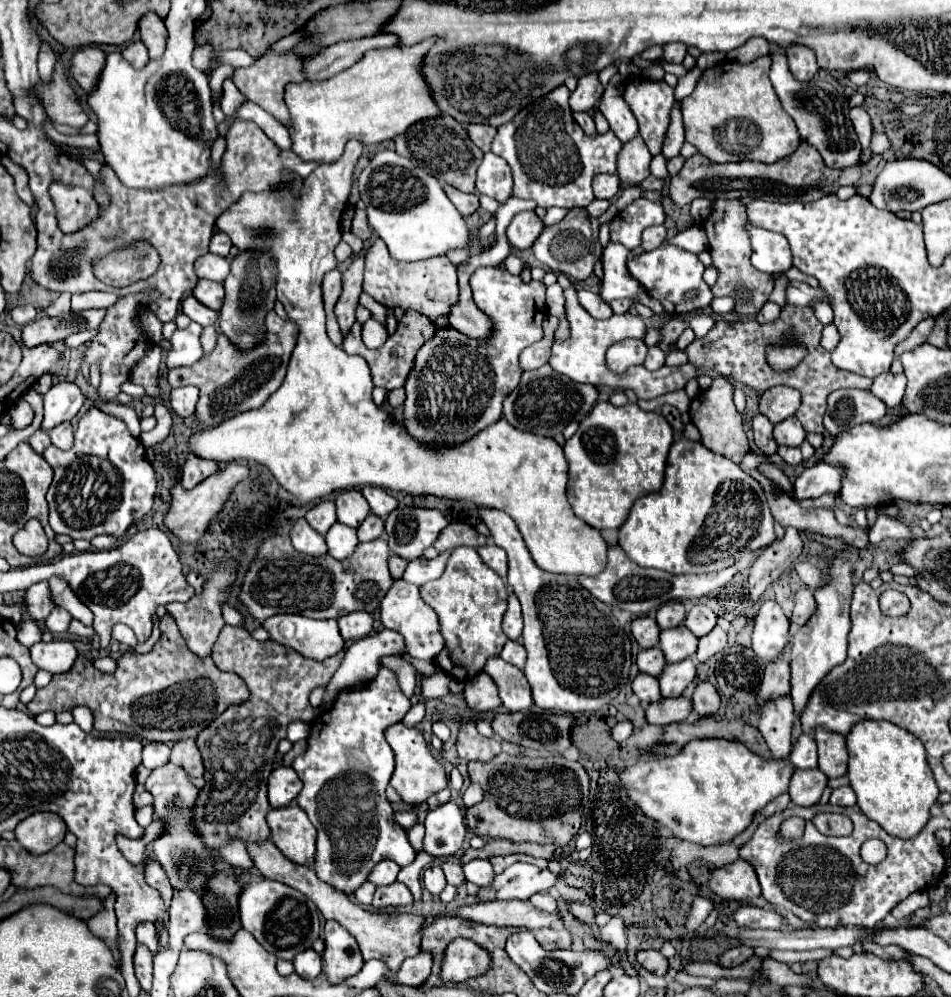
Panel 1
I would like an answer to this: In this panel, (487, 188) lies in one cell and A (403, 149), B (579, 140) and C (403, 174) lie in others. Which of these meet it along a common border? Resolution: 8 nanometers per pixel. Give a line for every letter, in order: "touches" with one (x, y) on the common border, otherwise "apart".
A: touches (476, 173)
B: touches (507, 165)
C: apart

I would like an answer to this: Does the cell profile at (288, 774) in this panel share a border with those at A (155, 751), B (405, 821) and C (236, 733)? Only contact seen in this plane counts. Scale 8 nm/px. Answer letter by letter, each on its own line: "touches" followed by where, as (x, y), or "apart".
A: apart
B: apart
C: touches (266, 789)

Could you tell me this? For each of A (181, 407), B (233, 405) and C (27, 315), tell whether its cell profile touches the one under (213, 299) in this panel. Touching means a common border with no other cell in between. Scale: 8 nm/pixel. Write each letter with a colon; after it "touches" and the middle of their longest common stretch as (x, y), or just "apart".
A: apart
B: apart
C: apart

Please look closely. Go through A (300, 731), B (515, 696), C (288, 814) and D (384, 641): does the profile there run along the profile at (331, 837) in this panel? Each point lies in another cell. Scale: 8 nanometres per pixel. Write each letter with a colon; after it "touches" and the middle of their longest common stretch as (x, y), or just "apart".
A: touches (309, 730)
B: apart
C: touches (313, 825)
D: touches (374, 677)

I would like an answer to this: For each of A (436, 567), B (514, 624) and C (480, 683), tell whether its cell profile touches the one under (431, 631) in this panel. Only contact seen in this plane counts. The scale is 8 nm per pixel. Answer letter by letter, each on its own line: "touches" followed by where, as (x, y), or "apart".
A: touches (410, 582)
B: apart
C: apart

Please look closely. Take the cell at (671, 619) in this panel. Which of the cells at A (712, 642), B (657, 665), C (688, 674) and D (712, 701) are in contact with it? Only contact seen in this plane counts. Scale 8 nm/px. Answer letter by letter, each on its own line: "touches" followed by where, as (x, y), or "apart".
A: apart
B: apart
C: apart
D: apart

